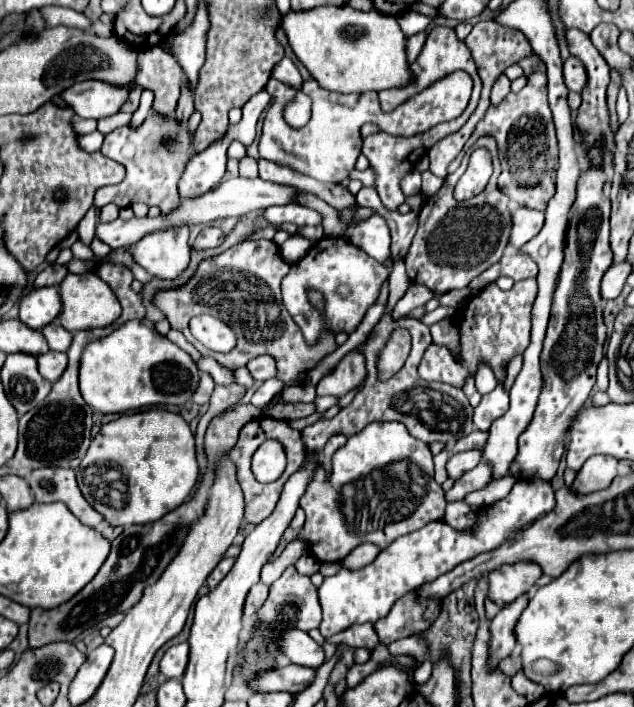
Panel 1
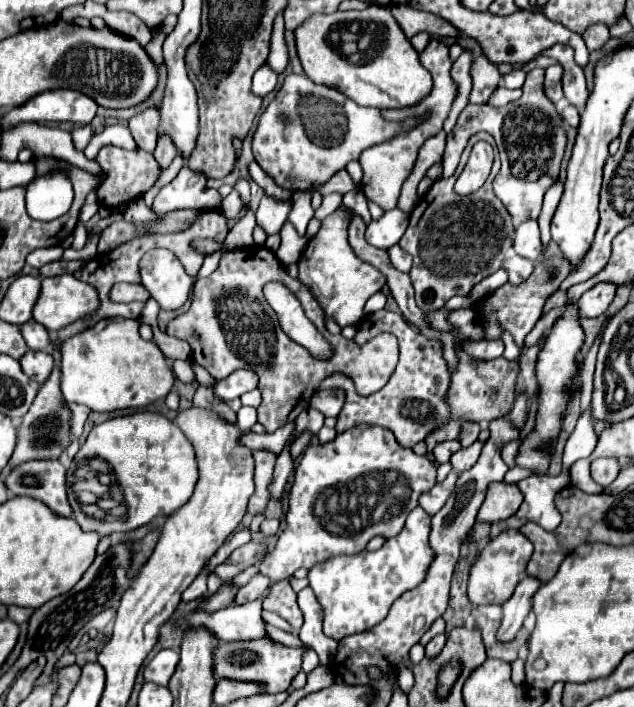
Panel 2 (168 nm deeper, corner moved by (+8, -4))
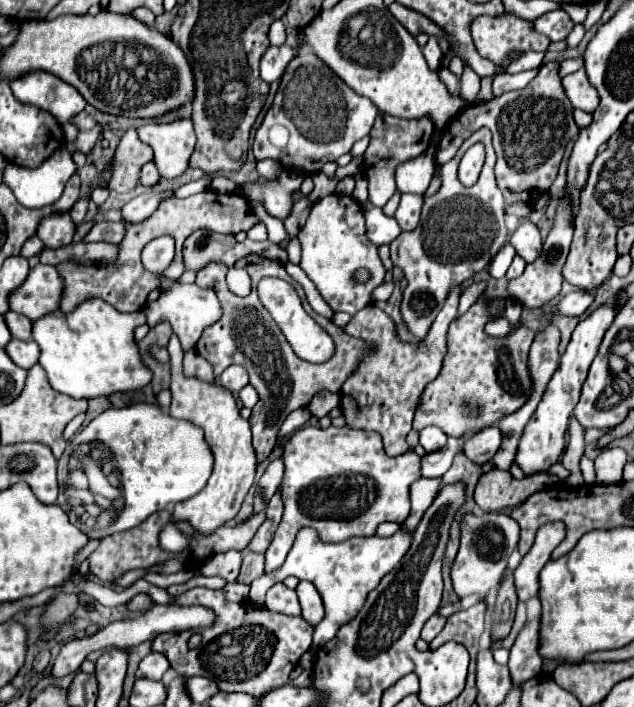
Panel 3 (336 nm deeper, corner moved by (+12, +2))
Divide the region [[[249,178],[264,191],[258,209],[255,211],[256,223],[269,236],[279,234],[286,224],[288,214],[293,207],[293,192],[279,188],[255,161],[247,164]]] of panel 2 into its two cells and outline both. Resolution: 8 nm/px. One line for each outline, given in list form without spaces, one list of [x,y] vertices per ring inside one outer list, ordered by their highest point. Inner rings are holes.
[[[255,161],[249,162],[247,169],[249,171],[249,178],[252,178],[252,181],[262,188],[265,195],[272,196],[276,199],[288,199],[293,196],[293,192],[279,188],[279,185],[275,185],[274,180],[262,171],[262,168]]]
[[[265,195],[262,197],[258,209],[255,211],[256,223],[269,236],[279,234],[286,224],[288,214],[293,207],[293,198],[276,199]]]

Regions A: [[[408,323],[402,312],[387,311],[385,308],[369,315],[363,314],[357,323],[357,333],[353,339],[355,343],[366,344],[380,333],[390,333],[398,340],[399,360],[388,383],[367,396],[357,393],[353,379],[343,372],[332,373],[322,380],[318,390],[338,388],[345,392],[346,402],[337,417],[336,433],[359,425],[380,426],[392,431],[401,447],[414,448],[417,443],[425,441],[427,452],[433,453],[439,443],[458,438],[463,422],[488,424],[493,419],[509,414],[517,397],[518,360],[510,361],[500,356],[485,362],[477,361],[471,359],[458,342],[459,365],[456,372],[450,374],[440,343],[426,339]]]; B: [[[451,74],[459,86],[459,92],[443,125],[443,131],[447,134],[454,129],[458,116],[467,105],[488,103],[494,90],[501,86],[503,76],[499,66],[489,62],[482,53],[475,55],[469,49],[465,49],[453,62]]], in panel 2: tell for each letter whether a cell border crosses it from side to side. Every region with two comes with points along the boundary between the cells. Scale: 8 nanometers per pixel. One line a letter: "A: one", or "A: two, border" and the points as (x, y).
A: two, border (451, 374), (446, 394), (450, 405), (450, 419), (425, 440)
B: two, border (475, 55), (470, 70), (472, 85), (469, 93), (469, 103)

